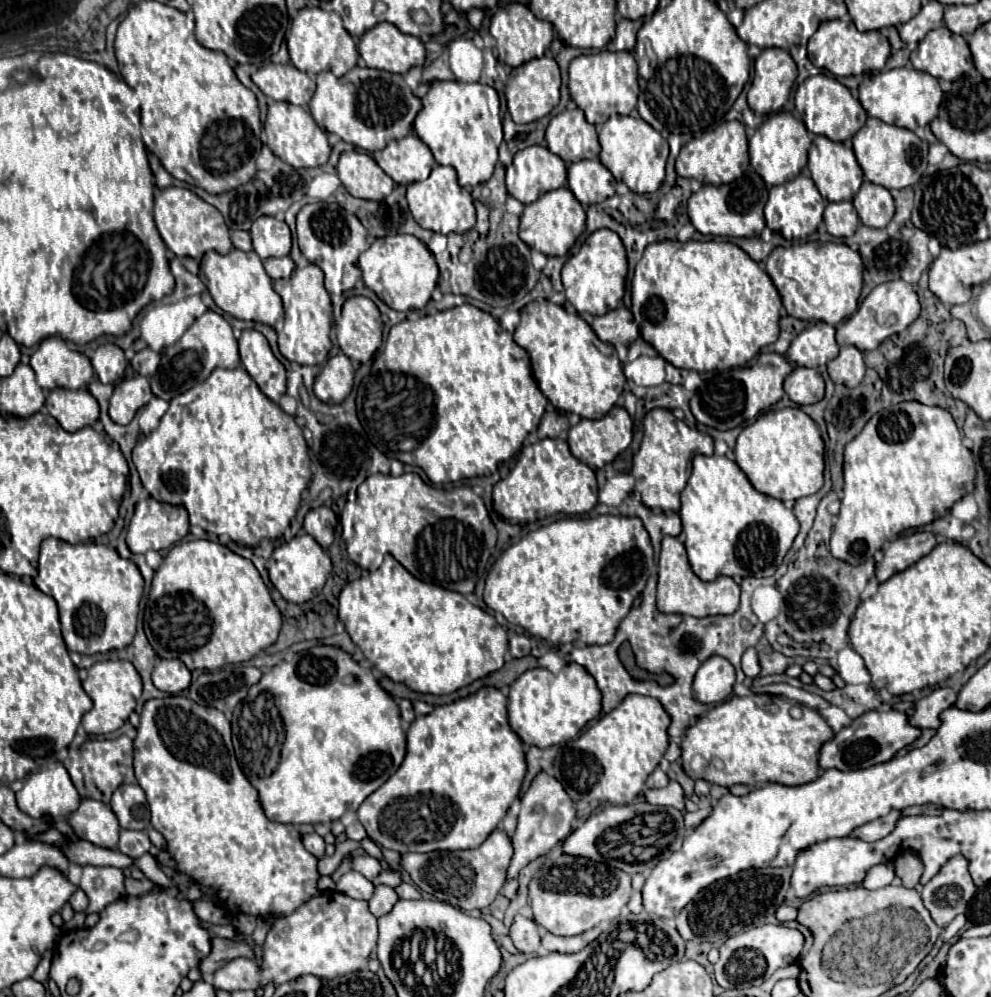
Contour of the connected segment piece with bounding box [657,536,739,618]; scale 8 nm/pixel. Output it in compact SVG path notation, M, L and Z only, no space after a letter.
M665 536L661 542L659 554L659 582L657 582L657 608L663 614L683 614L683 616L717 616L717 614L731 614L739 608L739 586L733 578L721 576L713 582L699 580L685 554L685 546L679 538Z

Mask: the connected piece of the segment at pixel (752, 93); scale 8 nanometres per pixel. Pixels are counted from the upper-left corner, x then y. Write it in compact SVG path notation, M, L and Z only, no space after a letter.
M763 50L753 66L753 82L747 92L749 108L761 116L779 112L789 100L795 78L797 66L787 50Z

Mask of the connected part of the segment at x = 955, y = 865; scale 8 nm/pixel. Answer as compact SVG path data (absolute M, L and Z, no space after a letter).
M953 856L925 886L923 902L939 926L947 926L957 914L967 910L969 900L975 894L975 882L967 872L967 860Z

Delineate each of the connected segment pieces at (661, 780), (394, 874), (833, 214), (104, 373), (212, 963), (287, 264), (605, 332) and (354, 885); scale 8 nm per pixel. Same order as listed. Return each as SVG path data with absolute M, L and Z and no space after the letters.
M655 768L647 778L647 788L665 788L667 784L669 784L669 778L661 768Z
M391 868L391 870L381 870L379 876L373 880L375 886L385 884L385 886L391 886L391 888L397 888L401 882L403 882L401 872L399 872L399 870L393 870L393 868Z
M829 202L823 214L827 232L835 238L849 238L853 236L857 224L859 224L859 216L853 208L851 202Z
M103 344L95 350L91 364L103 384L115 384L123 378L127 360L123 356L123 350L115 344Z
M213 938L213 950L207 958L201 960L199 968L203 972L203 976L211 976L213 972L217 972L219 968L223 968L227 962L235 960L235 958L243 958L243 956L255 956L253 948L245 942L239 940L229 940L229 938Z
M283 256L283 258L267 258L265 262L265 270L267 274L273 278L273 280L279 280L279 278L287 278L291 276L291 272L295 270L295 264L289 256Z
M617 308L603 316L595 316L591 328L599 336L599 340L613 344L613 346L617 344L629 346L639 336L639 328L627 308Z
M349 870L347 874L341 876L335 890L343 892L343 894L355 898L355 900L369 900L373 896L373 892L375 892L375 886L365 876L361 876L359 872Z

